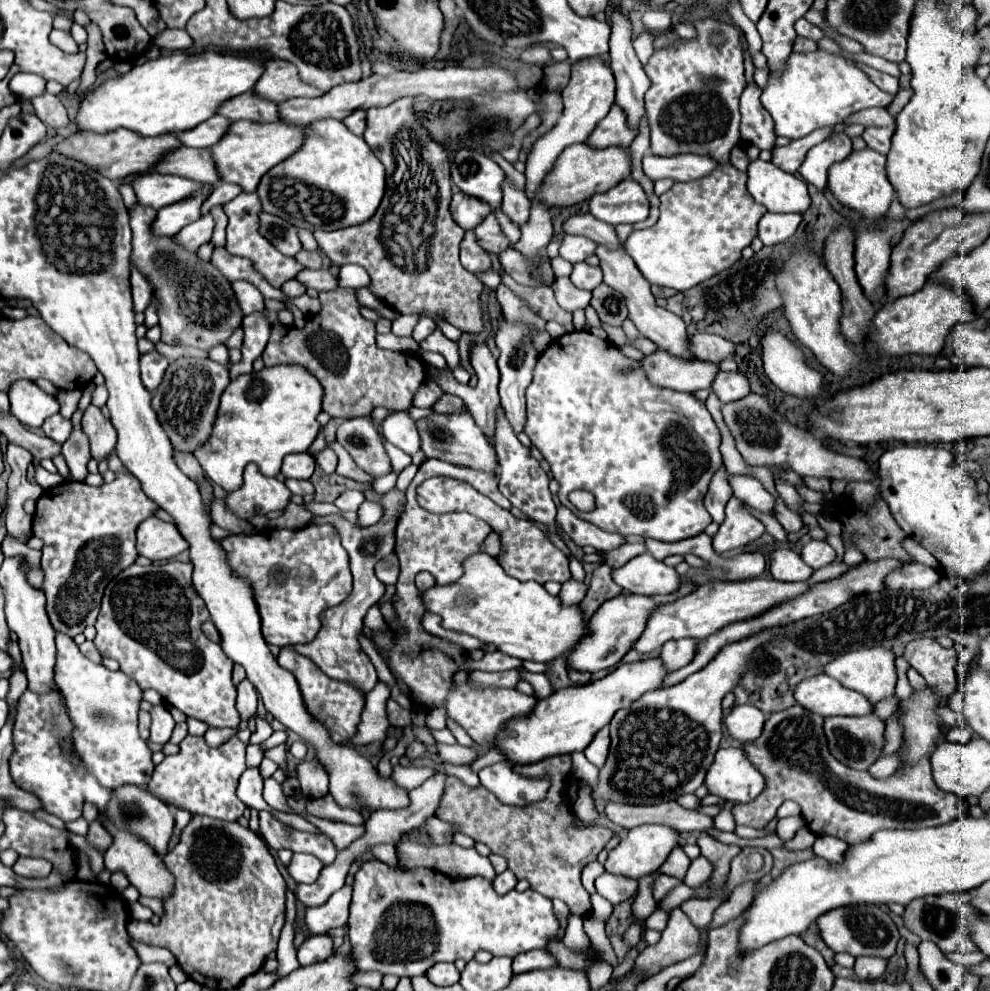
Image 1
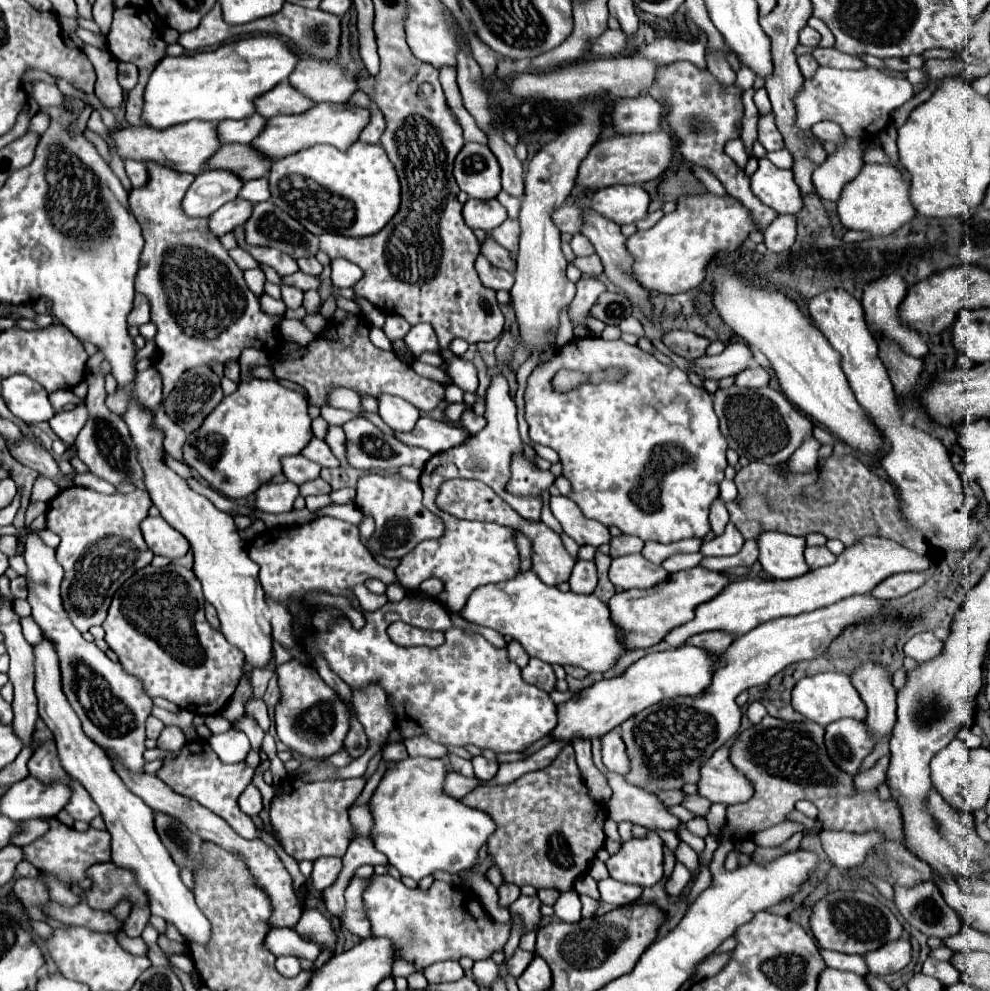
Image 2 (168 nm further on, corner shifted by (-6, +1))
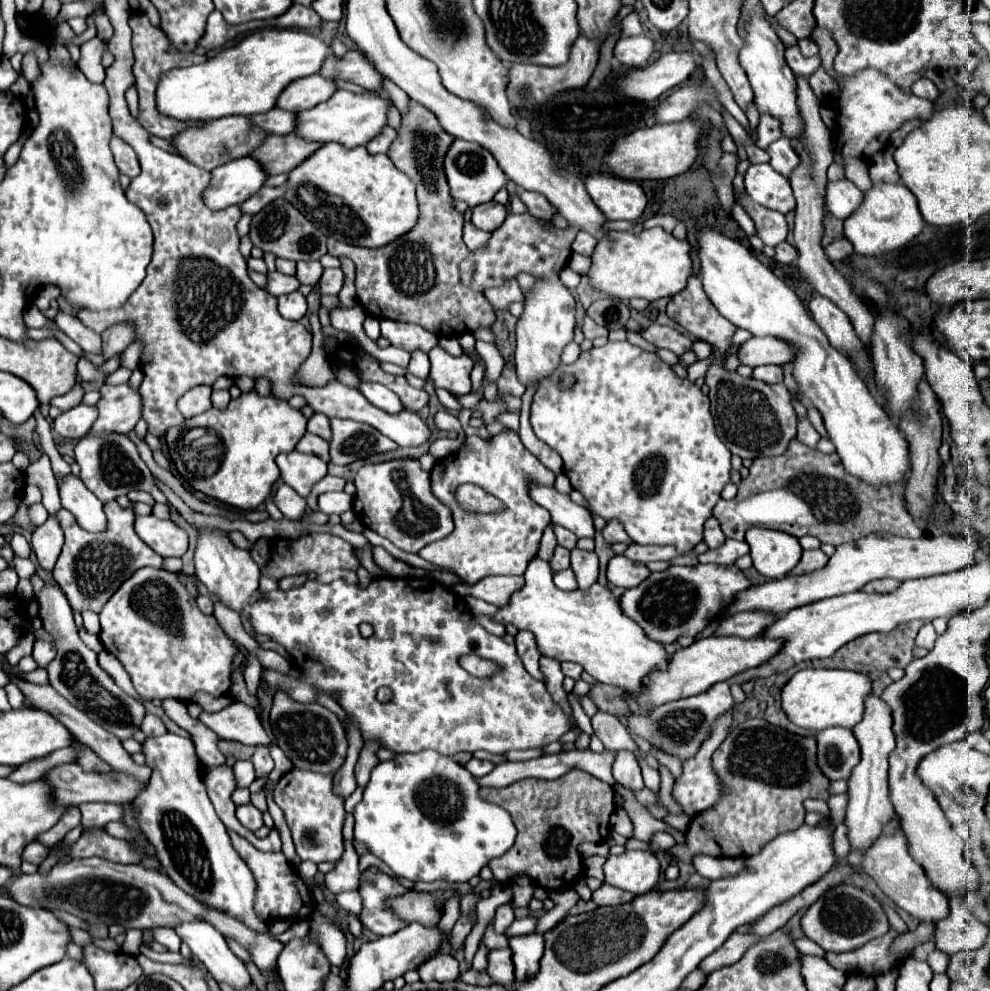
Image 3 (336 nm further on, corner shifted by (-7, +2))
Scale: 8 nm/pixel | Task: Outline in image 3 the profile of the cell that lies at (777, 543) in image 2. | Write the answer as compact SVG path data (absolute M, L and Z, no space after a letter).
M753 526L747 530L745 540L751 546L749 554L753 558L753 566L767 578L787 576L801 560L801 544L787 532Z

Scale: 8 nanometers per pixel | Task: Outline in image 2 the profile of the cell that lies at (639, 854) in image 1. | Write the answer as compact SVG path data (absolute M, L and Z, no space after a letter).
M654 831L644 839L630 839L606 861L606 867L620 883L652 887L662 879L662 839Z

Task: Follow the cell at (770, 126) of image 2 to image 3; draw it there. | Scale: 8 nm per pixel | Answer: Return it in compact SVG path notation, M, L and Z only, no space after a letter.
M779 138L773 144L769 144L767 154L771 156L771 162L769 164L777 172L781 172L783 176L789 176L791 170L797 166L797 154L791 148L791 140L787 140L787 138Z

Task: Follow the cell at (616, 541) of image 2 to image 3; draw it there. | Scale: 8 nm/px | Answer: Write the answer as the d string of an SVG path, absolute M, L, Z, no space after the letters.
M607 522L607 526L603 528L603 538L609 542L609 544L615 544L615 542L625 542L625 544L633 544L631 538L627 536L627 532L623 530L623 526L619 522Z

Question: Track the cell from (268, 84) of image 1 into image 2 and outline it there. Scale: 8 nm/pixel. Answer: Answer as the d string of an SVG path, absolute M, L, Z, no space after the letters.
M302 59L290 75L290 83L316 103L346 103L360 89L358 77L348 75L340 65L316 59Z

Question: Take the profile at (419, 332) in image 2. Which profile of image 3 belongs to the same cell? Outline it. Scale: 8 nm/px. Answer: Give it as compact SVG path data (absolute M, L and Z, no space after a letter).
M381 320L381 334L397 348L403 348L407 352L423 350L429 352L433 346L439 344L439 338L435 338L433 332L423 330L417 324L403 324L397 320Z

